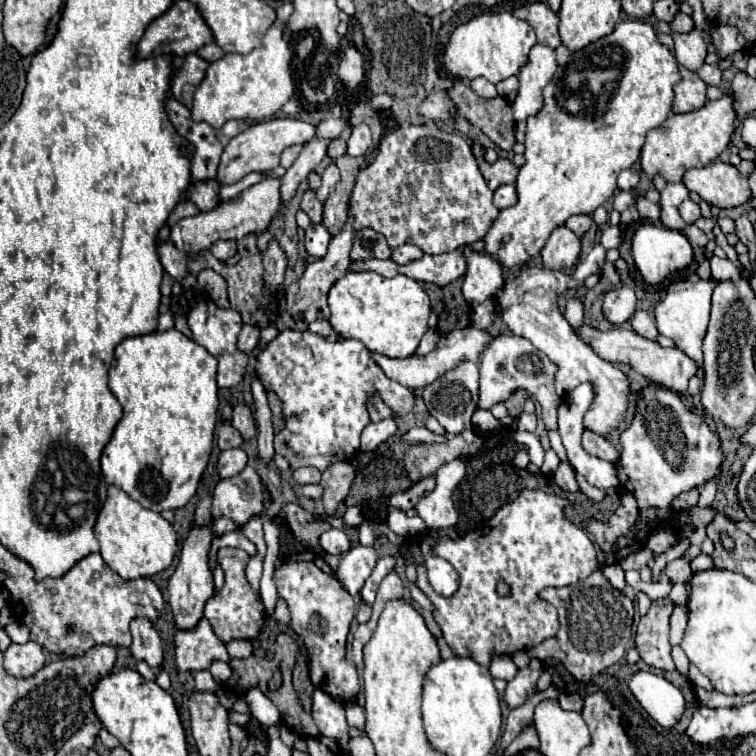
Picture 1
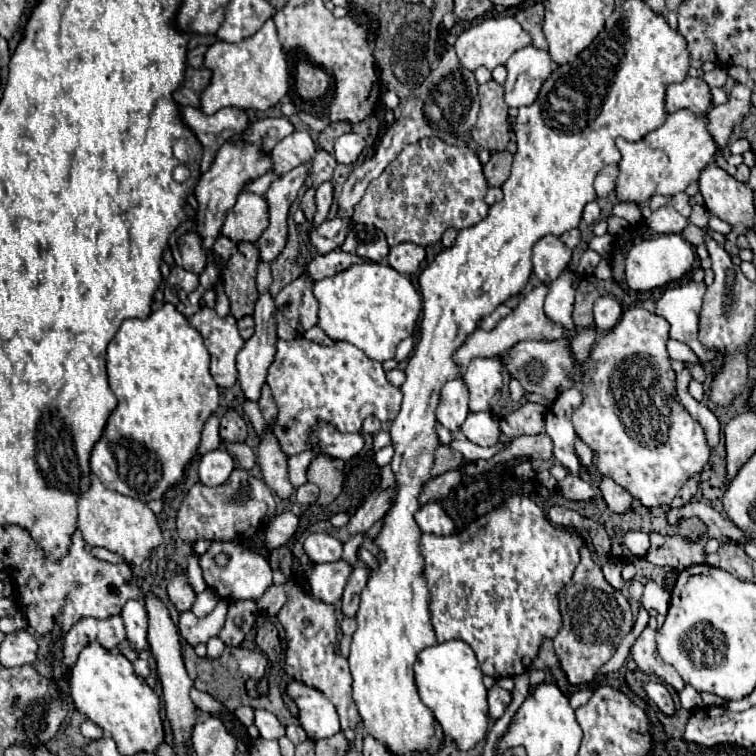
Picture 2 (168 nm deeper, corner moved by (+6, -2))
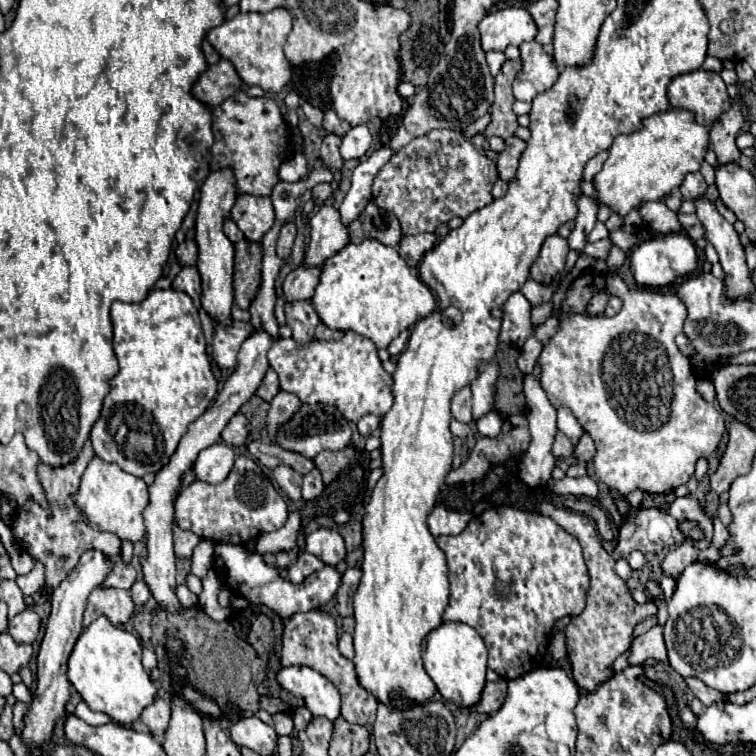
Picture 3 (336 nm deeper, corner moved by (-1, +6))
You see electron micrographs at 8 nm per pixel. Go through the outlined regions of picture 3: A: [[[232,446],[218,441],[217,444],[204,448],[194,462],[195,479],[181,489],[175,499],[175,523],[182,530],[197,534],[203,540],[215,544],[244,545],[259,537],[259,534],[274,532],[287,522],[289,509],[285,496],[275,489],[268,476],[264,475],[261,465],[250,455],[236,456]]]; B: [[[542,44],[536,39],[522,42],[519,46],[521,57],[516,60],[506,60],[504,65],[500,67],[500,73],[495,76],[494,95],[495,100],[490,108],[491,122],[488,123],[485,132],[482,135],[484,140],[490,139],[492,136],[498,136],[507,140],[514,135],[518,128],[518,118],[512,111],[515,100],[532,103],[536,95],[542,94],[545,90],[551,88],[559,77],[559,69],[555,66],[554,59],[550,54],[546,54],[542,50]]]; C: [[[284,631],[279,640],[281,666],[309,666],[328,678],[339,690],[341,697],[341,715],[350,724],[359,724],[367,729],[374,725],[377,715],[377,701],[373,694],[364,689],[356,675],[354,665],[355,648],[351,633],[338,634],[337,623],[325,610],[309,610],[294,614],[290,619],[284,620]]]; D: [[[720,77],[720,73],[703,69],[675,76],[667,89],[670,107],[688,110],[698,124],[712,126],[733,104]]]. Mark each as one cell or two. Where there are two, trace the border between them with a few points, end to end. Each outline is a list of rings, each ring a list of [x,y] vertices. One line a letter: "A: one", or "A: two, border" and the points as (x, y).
A: two, border (235, 455), (229, 472), (218, 483), (207, 483), (195, 479)
B: two, border (521, 57), (522, 64), (520, 70), (512, 83), (512, 95), (516, 99)
C: two, border (340, 634), (337, 639), (337, 649), (345, 657), (352, 660)
D: one

